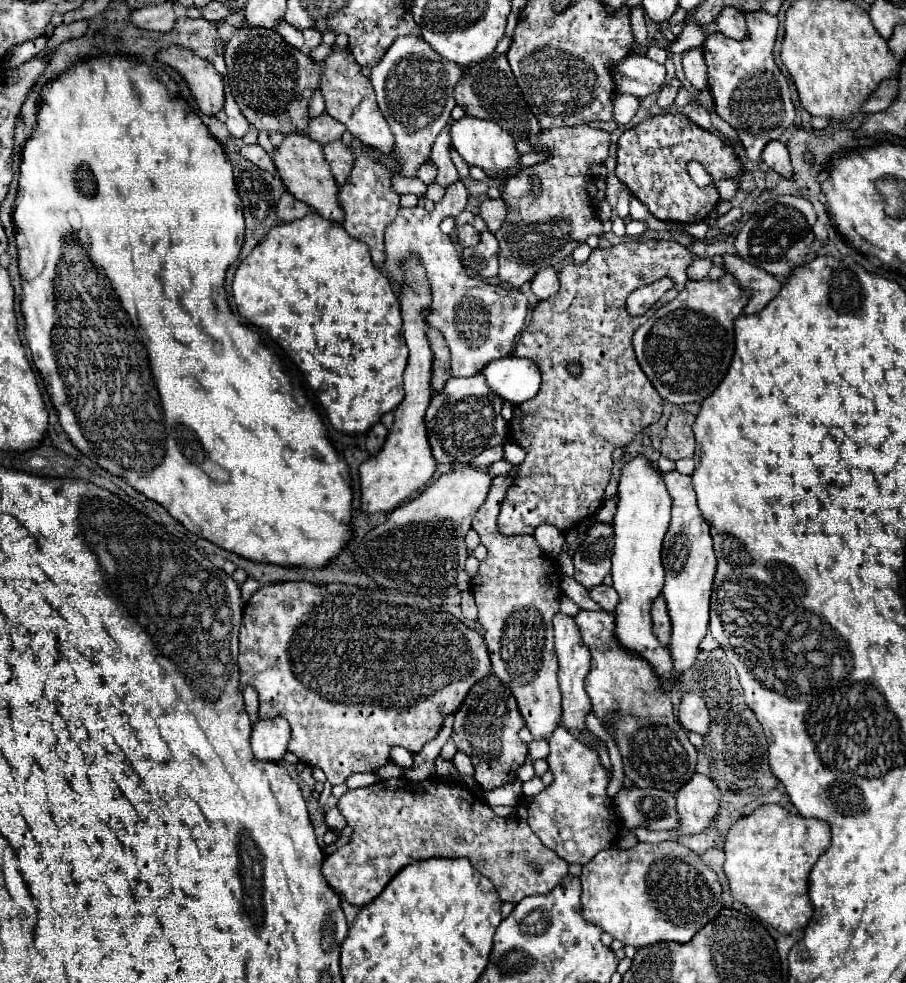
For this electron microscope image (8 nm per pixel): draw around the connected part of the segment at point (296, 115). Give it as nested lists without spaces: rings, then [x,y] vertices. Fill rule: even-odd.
[[[242,26],[224,44],[224,60],[232,96],[244,118],[264,132],[302,132],[308,124],[308,100],[320,86],[322,62],[312,62],[306,54],[290,46],[276,30]]]

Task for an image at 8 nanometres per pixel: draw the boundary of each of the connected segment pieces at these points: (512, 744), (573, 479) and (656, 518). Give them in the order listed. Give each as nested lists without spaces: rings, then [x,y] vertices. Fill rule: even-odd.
[[[494,674],[476,682],[456,710],[452,740],[460,752],[466,752],[472,758],[474,778],[484,790],[494,790],[518,778],[516,770],[528,756],[528,744],[518,738],[522,726],[524,720],[518,712],[514,694]]]
[[[644,240],[644,242],[622,242],[610,248],[594,248],[584,264],[566,264],[558,272],[560,292],[548,300],[540,300],[532,312],[528,328],[520,334],[514,348],[514,356],[532,358],[542,372],[542,388],[538,396],[518,404],[514,418],[508,424],[510,436],[520,444],[528,456],[520,464],[520,470],[510,486],[500,516],[498,528],[506,536],[532,534],[540,524],[552,524],[560,532],[570,530],[574,524],[598,512],[604,502],[604,490],[612,474],[612,452],[634,440],[638,432],[654,424],[660,414],[664,400],[658,396],[632,350],[632,334],[642,326],[658,308],[676,298],[676,294],[688,282],[686,268],[692,262],[692,254],[678,242],[666,240]],[[660,278],[672,278],[674,288],[668,290],[644,316],[630,316],[626,312],[626,298],[640,286],[652,284]],[[578,360],[582,364],[580,376],[570,376],[566,366]]]
[[[644,456],[632,458],[624,464],[620,484],[618,484],[618,510],[614,516],[614,556],[612,556],[612,578],[614,578],[614,590],[620,596],[620,602],[614,610],[616,616],[616,628],[614,636],[618,644],[648,660],[654,672],[660,678],[672,678],[674,676],[674,664],[670,650],[666,650],[654,630],[652,630],[652,602],[660,596],[664,586],[664,568],[660,560],[660,548],[666,534],[666,528],[670,524],[670,494],[666,492],[666,486],[662,484],[660,472],[648,462]]]

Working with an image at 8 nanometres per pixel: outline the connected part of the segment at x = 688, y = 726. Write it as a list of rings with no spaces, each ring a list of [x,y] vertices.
[[[684,694],[682,704],[678,708],[678,722],[684,730],[704,736],[712,722],[706,702],[696,694]]]

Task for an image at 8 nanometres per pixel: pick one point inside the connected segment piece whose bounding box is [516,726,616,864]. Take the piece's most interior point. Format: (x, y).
(573, 816)

